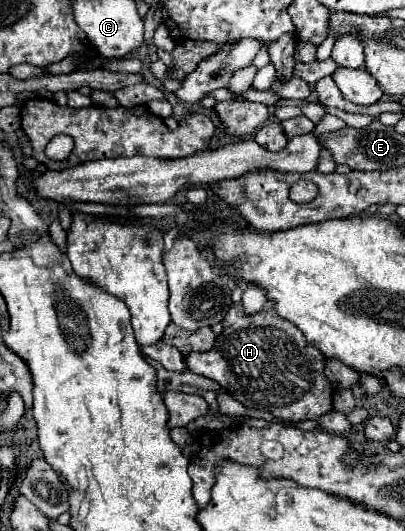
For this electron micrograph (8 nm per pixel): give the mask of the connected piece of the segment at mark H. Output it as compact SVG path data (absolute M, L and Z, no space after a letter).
M234 303L224 317L224 331L222 331L222 351L210 349L206 353L190 353L186 357L186 367L202 377L208 377L222 385L226 391L232 393L236 401L246 405L248 409L264 409L272 413L276 419L284 421L306 421L318 419L324 413L332 411L332 387L324 375L324 361L326 357L312 345L306 343L304 335L286 319L282 319L274 311L274 303L266 303L258 313L248 315L242 303Z

